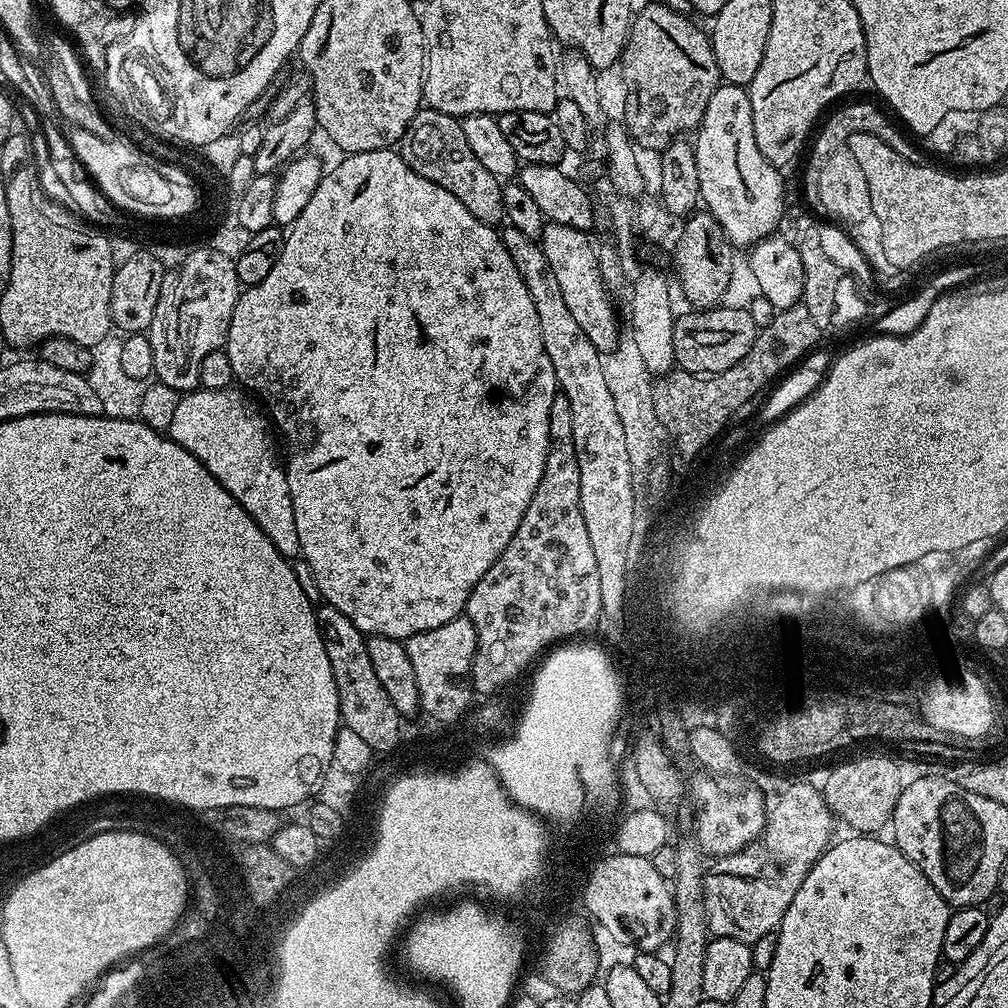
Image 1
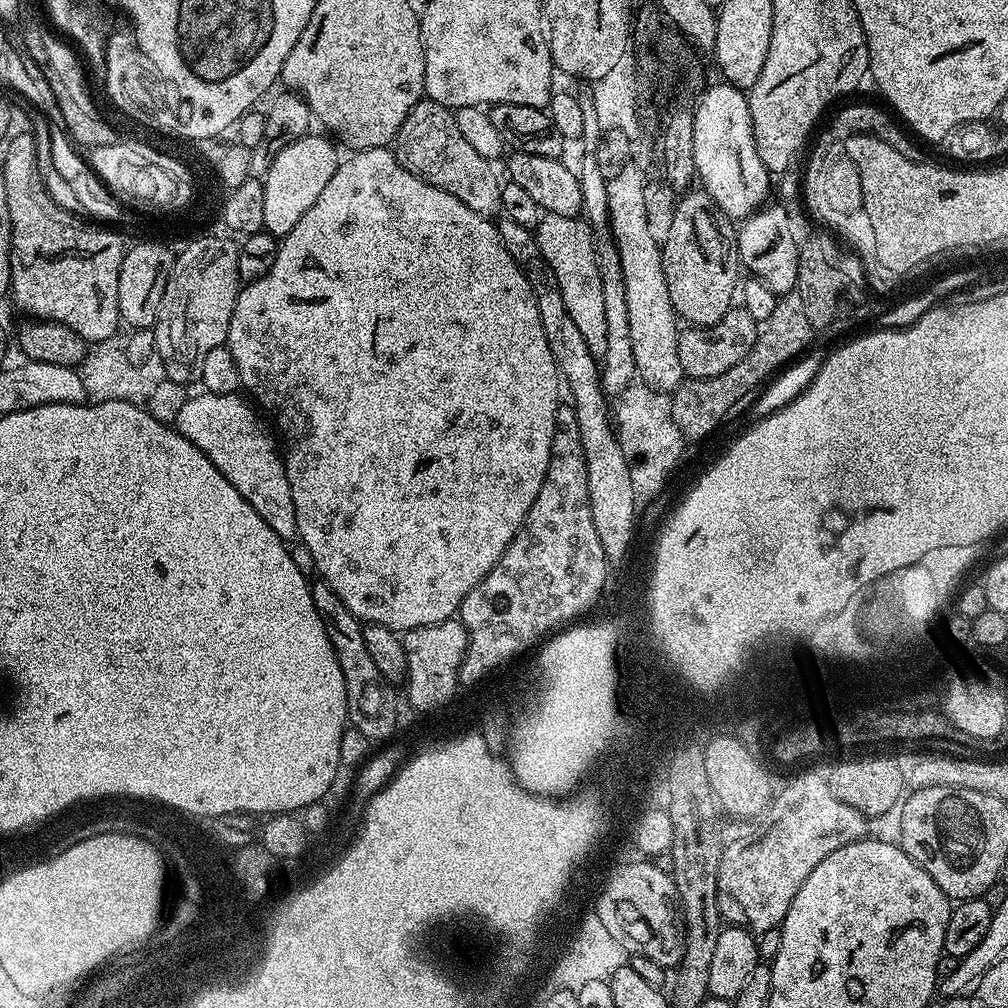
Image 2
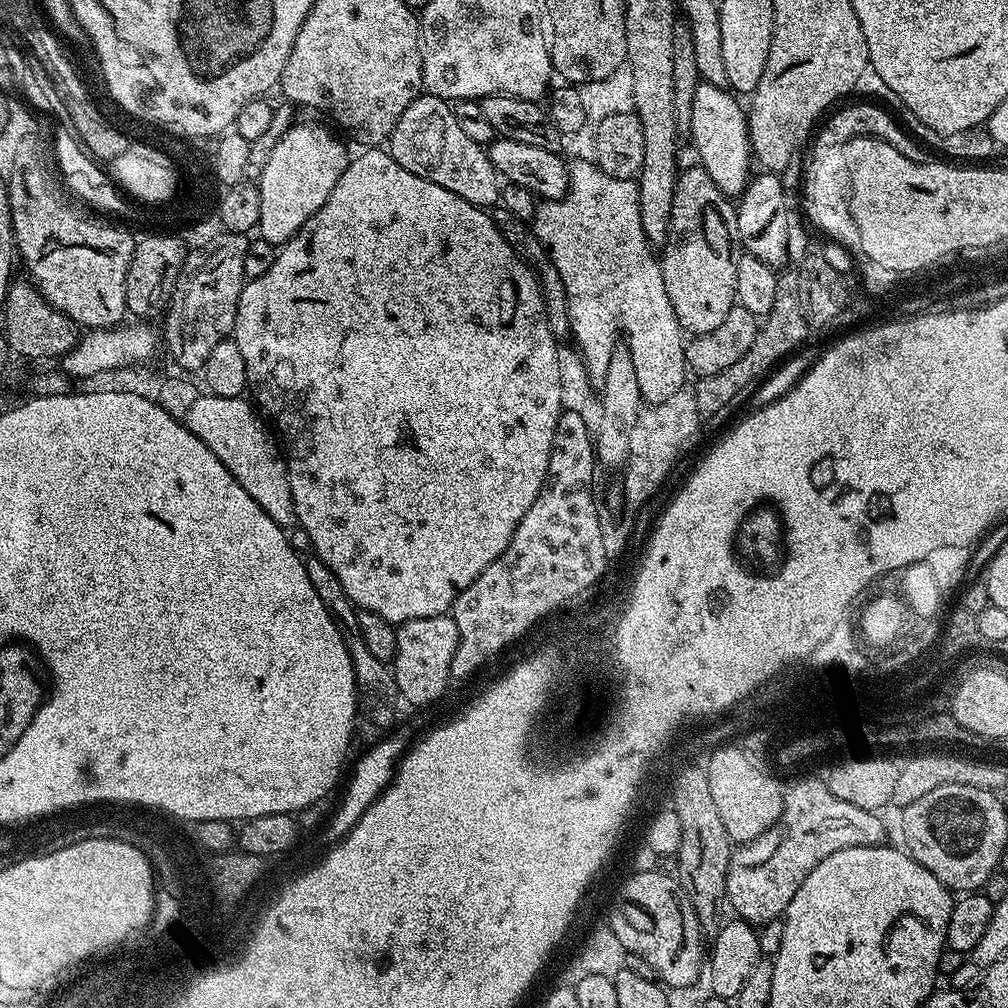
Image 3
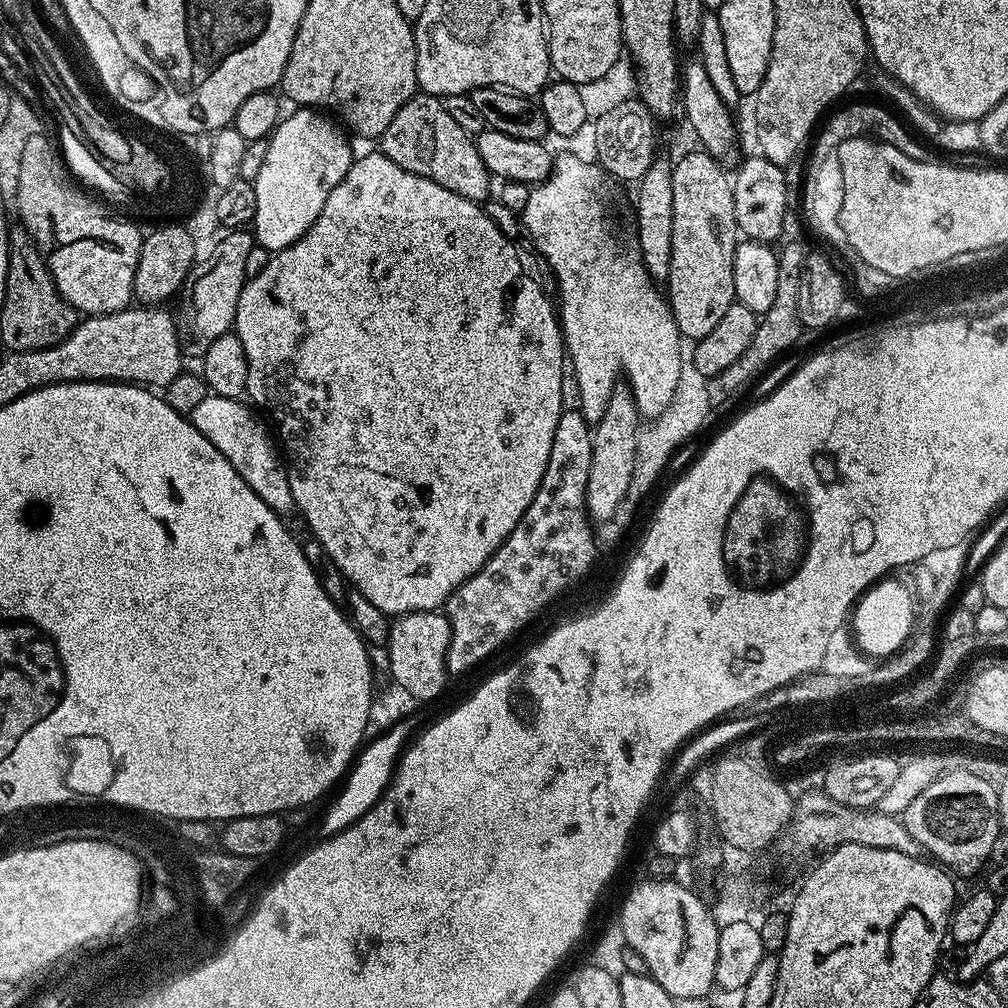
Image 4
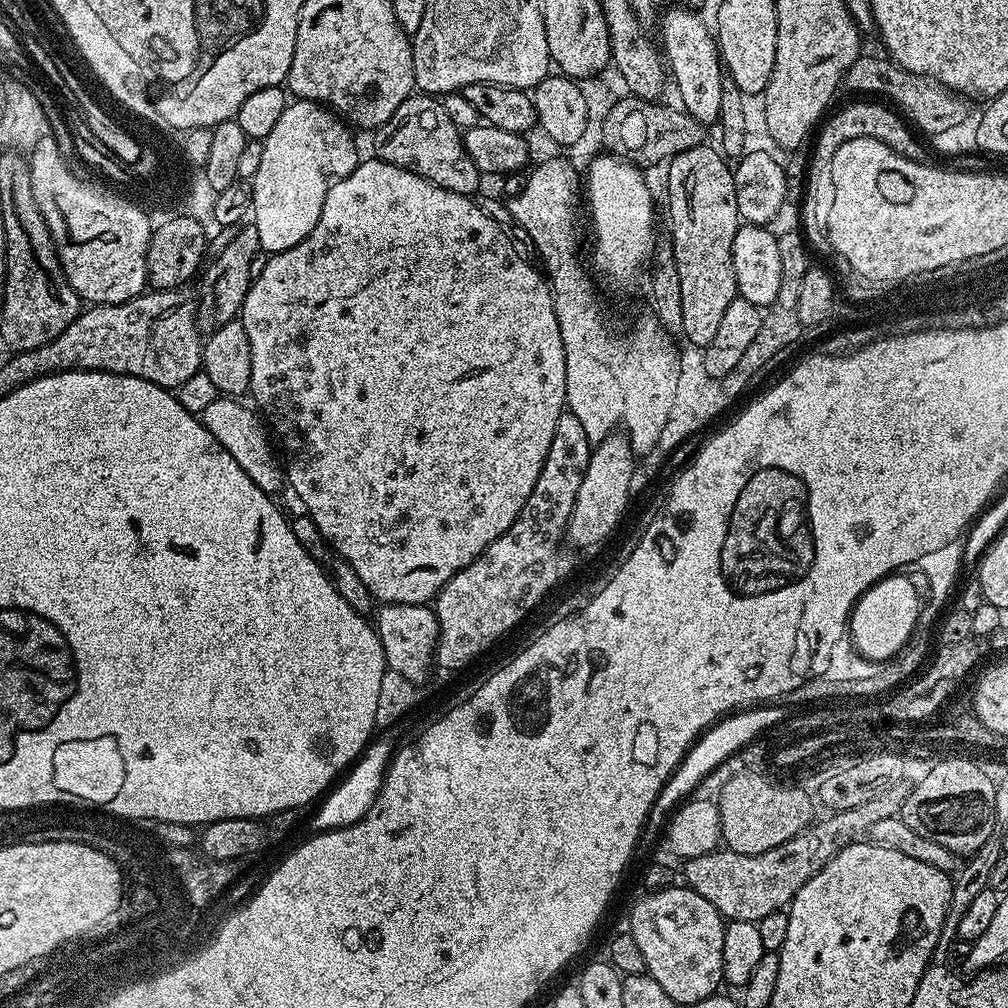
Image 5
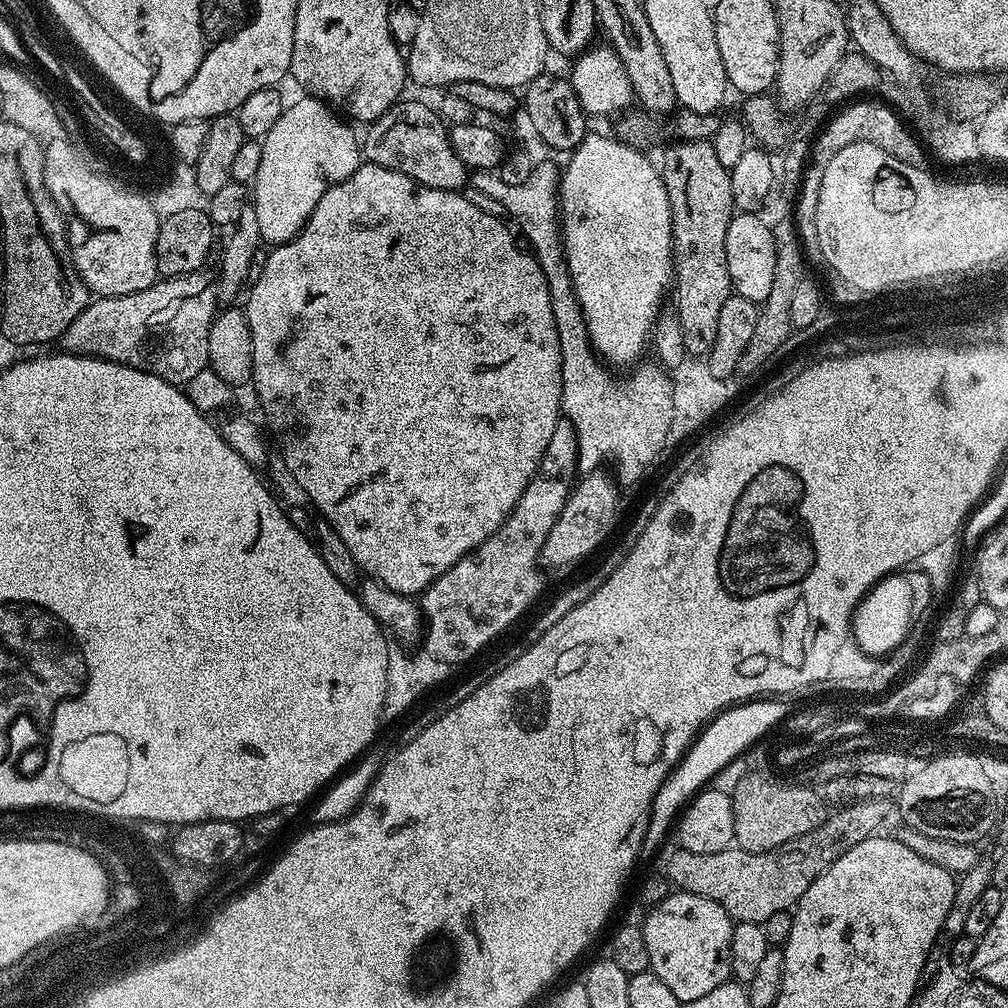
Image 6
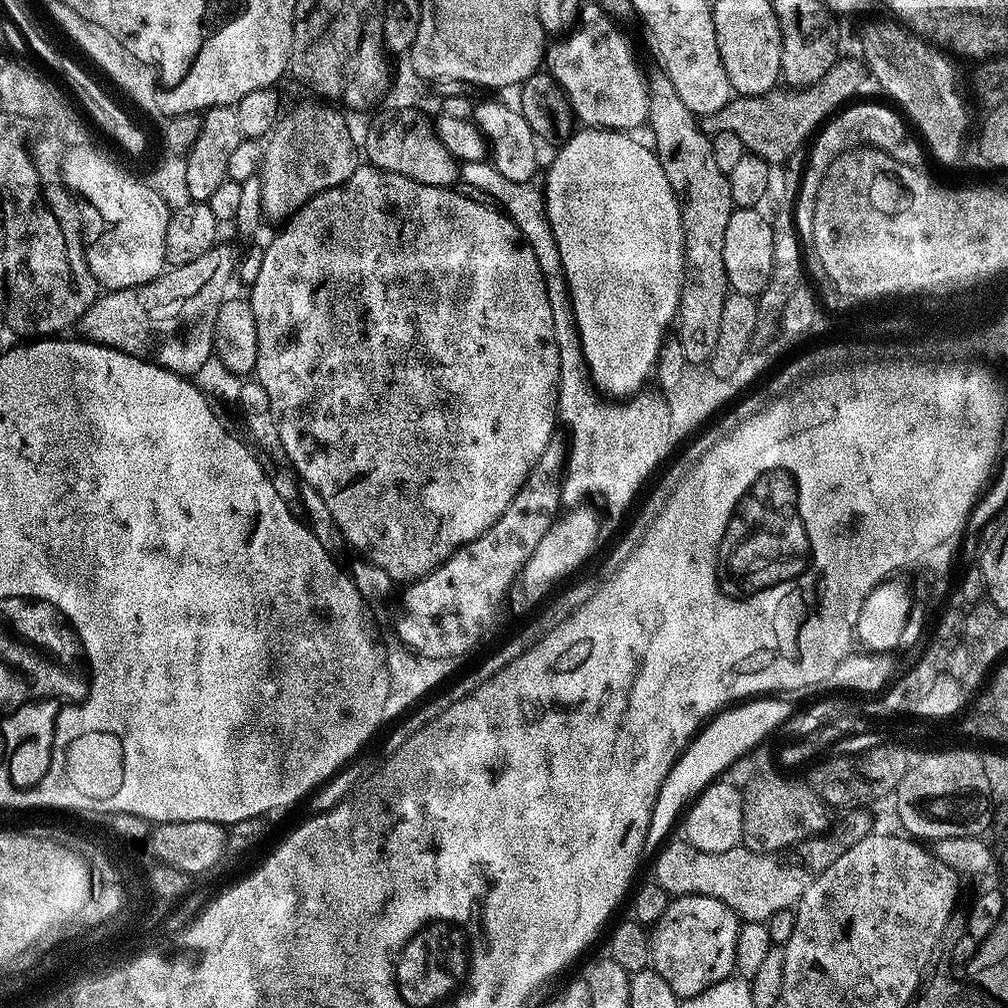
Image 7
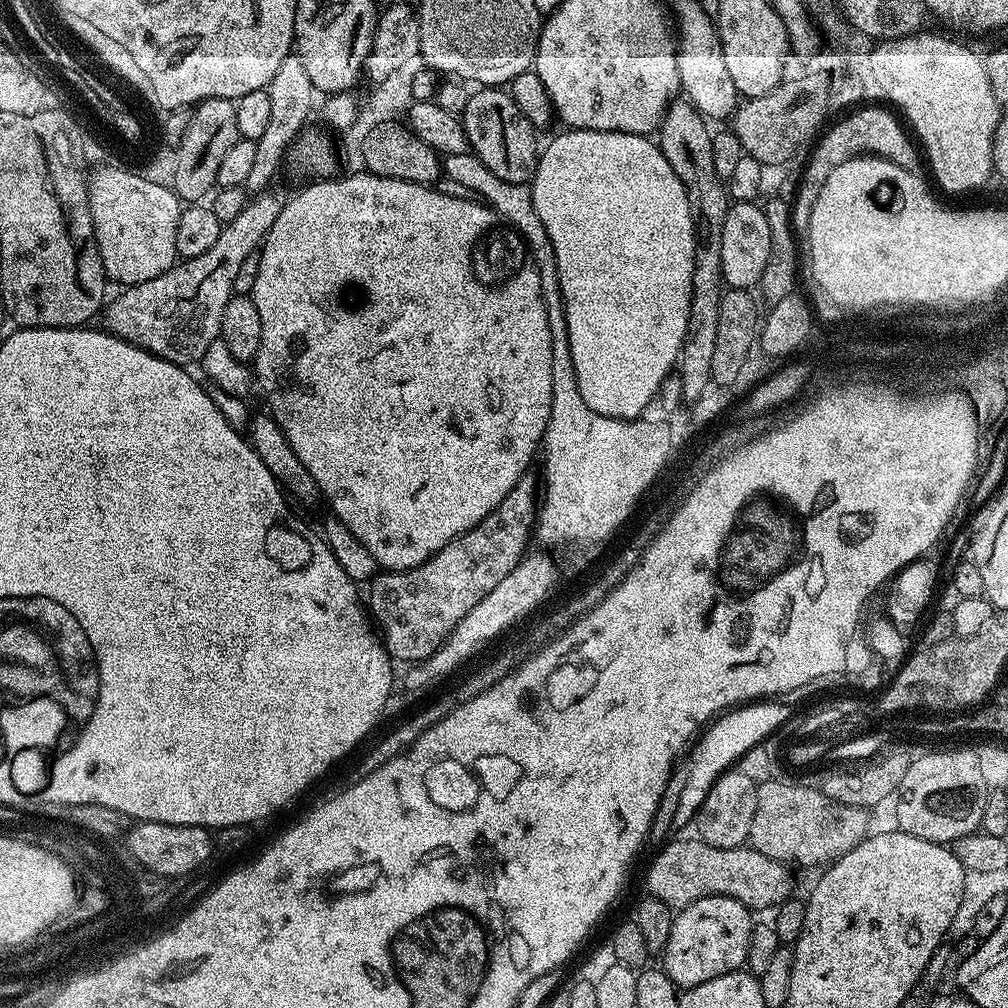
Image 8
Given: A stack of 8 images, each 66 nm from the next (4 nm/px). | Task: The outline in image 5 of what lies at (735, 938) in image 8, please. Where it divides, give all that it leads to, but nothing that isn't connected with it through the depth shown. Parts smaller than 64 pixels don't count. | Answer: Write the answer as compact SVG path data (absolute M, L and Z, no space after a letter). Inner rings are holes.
M665 886L659 890L649 891L632 908L632 928L630 935L638 942L638 950L642 950L642 958L646 958L646 972L670 994L670 998L678 1006L690 1006L694 1002L702 1002L706 998L717 995L724 984L722 970L722 938L724 937L725 917L702 894L693 888Z

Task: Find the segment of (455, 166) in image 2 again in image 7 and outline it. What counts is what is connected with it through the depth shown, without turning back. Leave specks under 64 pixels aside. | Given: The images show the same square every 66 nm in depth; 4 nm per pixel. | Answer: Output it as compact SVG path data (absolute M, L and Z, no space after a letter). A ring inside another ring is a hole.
M416 110L401 111L384 125L376 124L364 136L364 156L369 165L380 172L398 174L426 186L449 187L453 183L458 161L436 139L433 129Z

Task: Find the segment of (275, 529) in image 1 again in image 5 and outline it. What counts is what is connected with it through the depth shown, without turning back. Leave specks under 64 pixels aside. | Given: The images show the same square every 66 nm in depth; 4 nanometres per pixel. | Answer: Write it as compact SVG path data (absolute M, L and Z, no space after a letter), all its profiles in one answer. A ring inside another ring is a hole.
M217 398L214 402L210 402L210 406L206 406L206 410L202 413L206 430L210 430L210 434L214 434L214 438L218 438L220 445L230 453L230 458L234 458L234 462L238 462L238 466L242 466L242 470L250 474L258 490L269 494L279 493L285 487L286 472L281 461L279 464L275 454L272 453L272 444L268 441L269 429L251 407L248 409L246 405L240 403L244 402L236 398Z

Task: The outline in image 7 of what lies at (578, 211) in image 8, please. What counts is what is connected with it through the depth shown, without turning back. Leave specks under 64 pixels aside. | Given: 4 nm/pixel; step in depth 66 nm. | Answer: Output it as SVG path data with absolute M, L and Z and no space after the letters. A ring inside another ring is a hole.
M587 126L581 127L579 130L573 131L567 137L568 140L556 152L556 157L552 160L552 165L548 168L548 173L544 176L544 184L542 183L542 205L544 208L544 217L548 220L548 225L554 236L556 249L558 250L558 258L560 265L564 271L564 284L568 288L568 303L572 306L572 320L576 324L576 336L580 339L580 353L583 356L583 367L586 369L587 375L590 377L591 383L596 384L608 396L626 396L622 398L632 398L636 391L647 382L648 378L653 375L657 360L659 358L660 348L663 346L666 337L669 335L668 327L673 327L674 321L677 319L680 310L680 295L684 289L684 277L686 275L686 261L684 258L684 227L682 226L682 218L680 217L680 204L676 200L674 190L670 186L670 178L666 178L666 170L662 170L662 166L658 162L655 151L647 143L639 144L635 140L635 135L629 134L624 130L613 130L611 128L590 128Z

